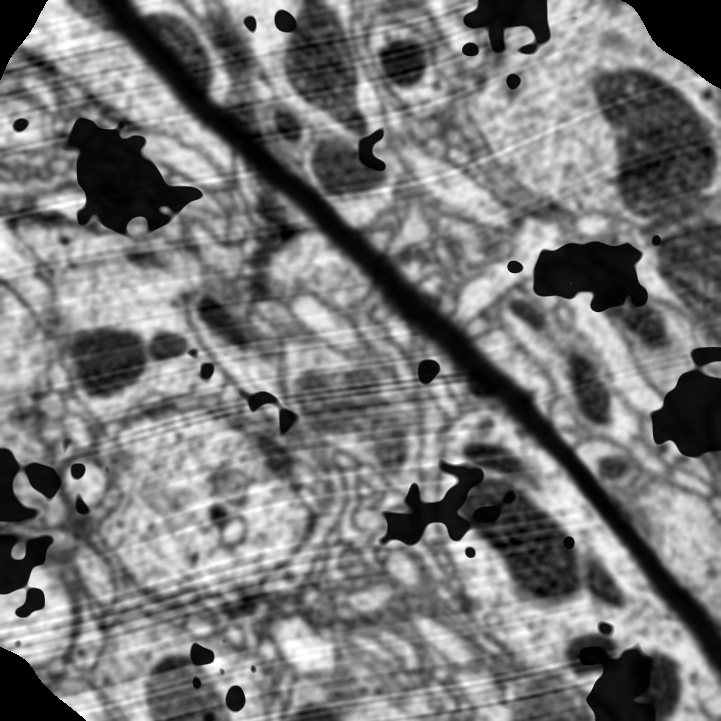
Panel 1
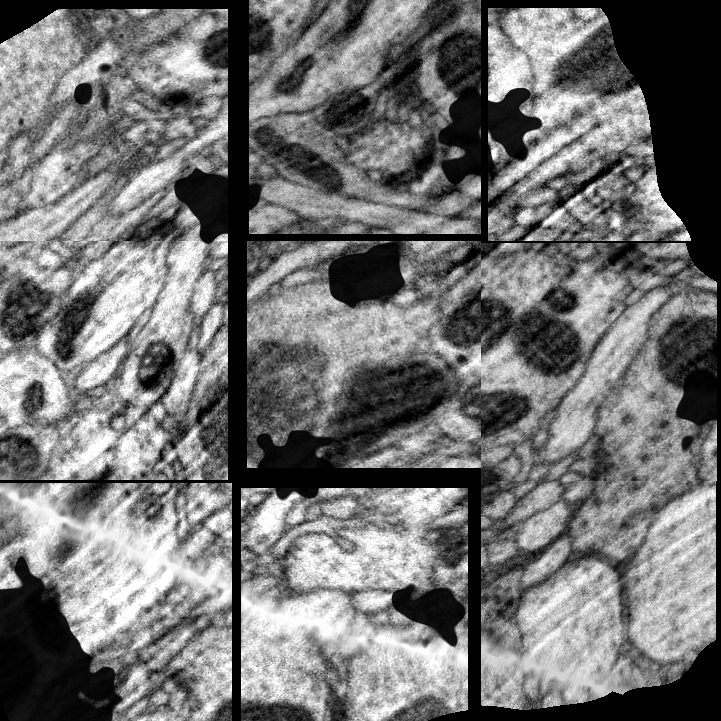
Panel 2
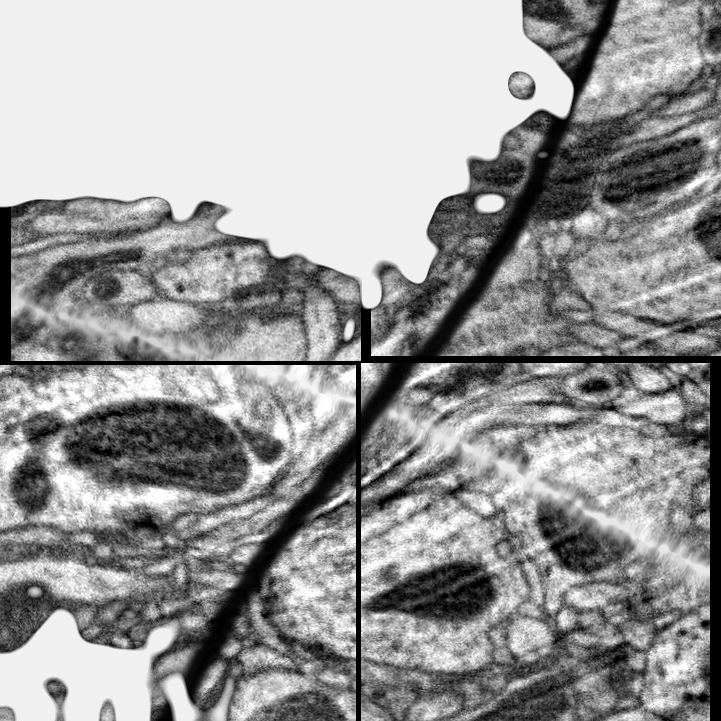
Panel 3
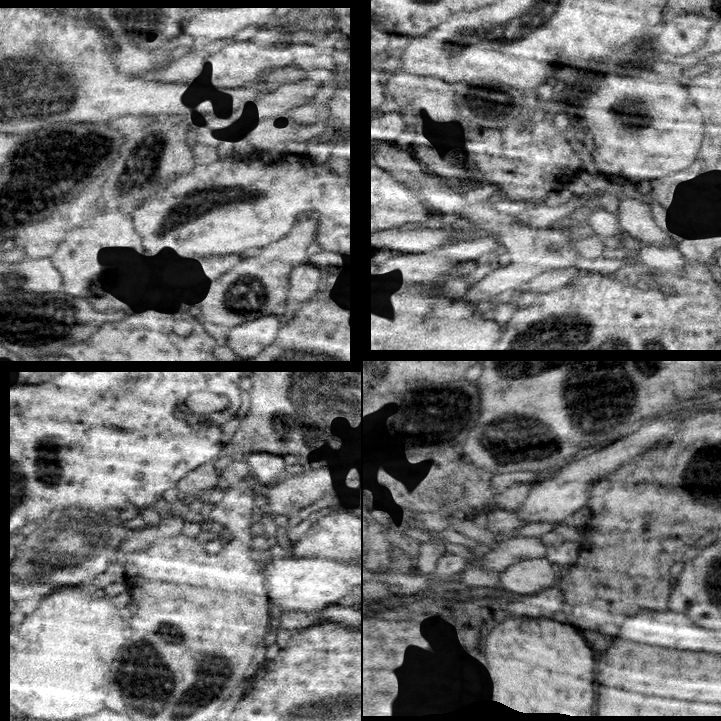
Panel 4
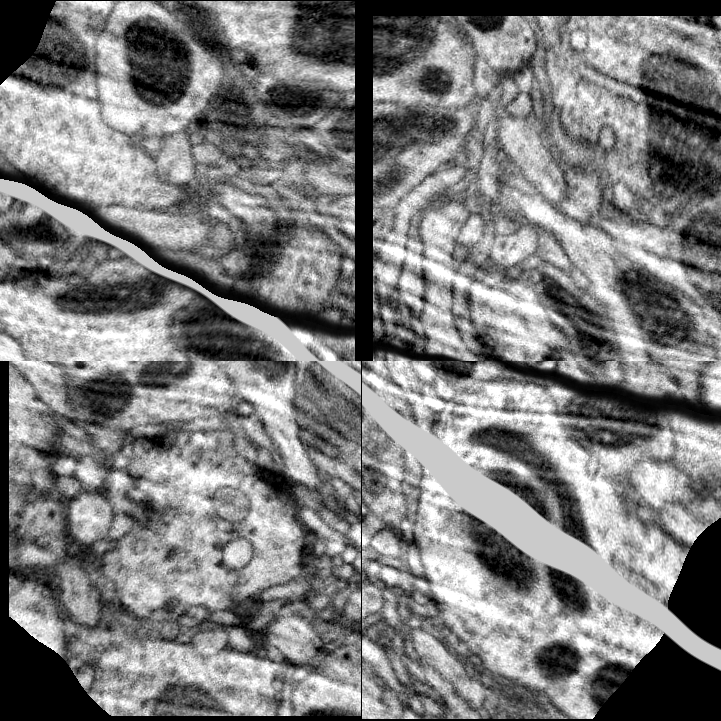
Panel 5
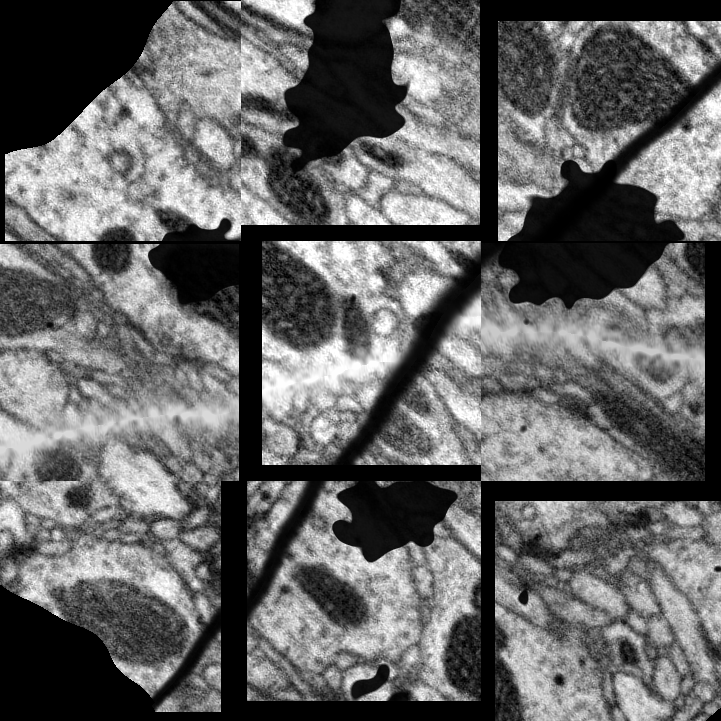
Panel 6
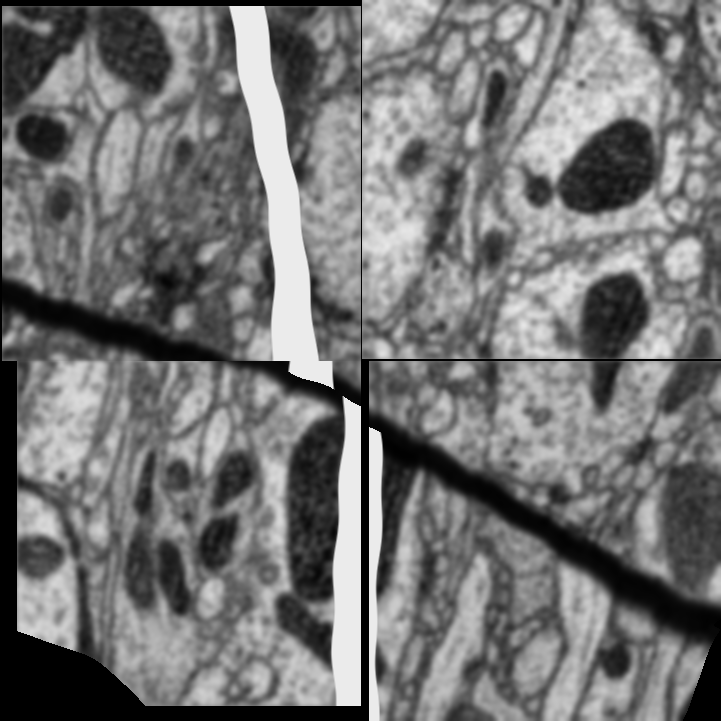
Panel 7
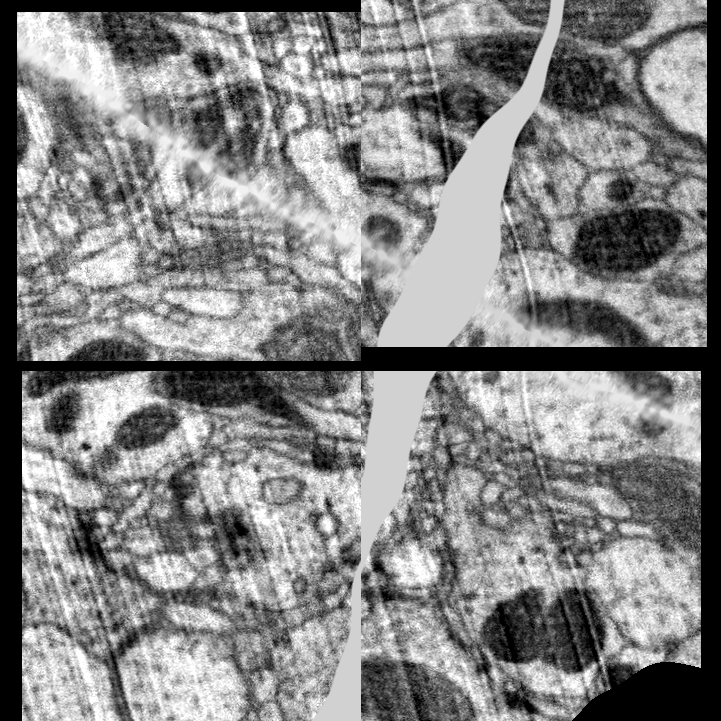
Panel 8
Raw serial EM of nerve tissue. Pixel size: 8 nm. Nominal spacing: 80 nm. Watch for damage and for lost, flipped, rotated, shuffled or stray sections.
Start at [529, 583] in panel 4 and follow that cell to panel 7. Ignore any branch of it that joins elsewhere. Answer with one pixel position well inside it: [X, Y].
[684, 261]

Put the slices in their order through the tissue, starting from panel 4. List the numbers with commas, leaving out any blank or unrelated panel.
4, 2, 8, 5, 1, 6, 3, 7

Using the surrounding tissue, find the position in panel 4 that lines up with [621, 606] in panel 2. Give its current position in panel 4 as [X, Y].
[590, 693]

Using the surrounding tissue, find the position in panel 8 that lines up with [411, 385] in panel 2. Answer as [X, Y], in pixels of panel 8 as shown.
[207, 383]

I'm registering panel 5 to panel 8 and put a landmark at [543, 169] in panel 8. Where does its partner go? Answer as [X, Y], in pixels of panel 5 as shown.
[581, 368]

